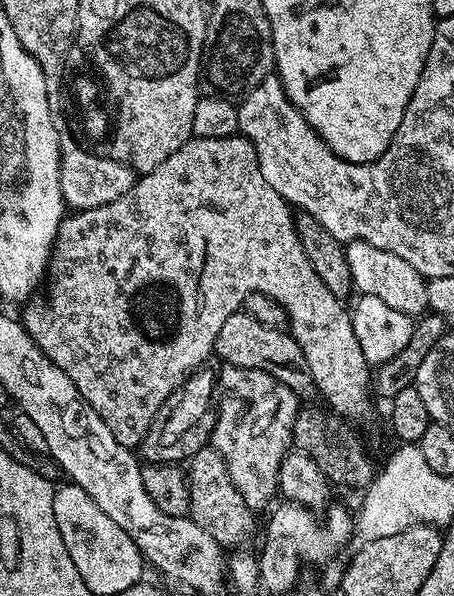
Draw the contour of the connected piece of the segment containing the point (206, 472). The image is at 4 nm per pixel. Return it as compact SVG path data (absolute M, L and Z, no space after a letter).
M212 446L196 450L196 454L192 454L188 461L186 481L190 484L188 515L196 522L196 526L200 526L200 530L208 530L208 534L212 534L212 538L223 549L234 550L246 546L254 532L256 512L248 506L248 502L244 502L240 490L236 490L232 474L228 474L228 466L221 454Z

